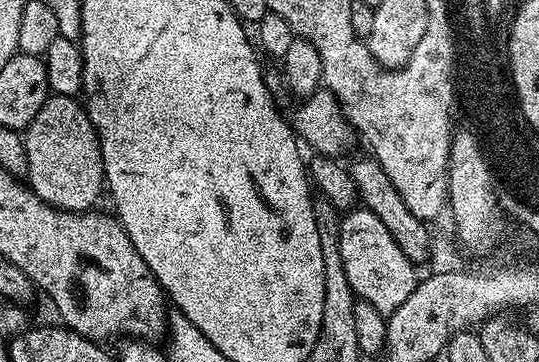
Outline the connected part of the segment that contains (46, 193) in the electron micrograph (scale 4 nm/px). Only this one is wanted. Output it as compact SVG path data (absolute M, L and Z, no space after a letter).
M52 94L40 106L40 114L24 129L28 170L25 179L28 187L44 202L62 212L89 212L95 207L98 195L103 195L106 171L102 161L102 147L98 141L98 131L92 126L85 107L75 97Z

